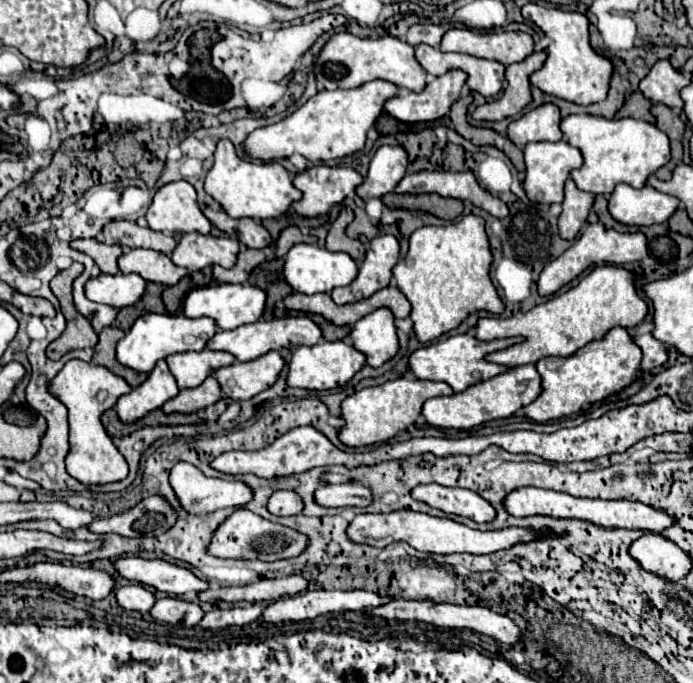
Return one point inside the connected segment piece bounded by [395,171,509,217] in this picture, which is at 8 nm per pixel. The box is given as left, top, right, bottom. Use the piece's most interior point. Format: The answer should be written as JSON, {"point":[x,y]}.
{"point":[463,185]}

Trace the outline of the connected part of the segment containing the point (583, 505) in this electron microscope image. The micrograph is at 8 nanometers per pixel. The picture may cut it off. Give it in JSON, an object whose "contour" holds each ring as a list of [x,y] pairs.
{"contour":[[[523,487],[515,489],[515,493],[507,495],[507,511],[515,517],[529,517],[529,515],[549,515],[555,519],[581,519],[589,521],[601,529],[641,529],[641,531],[663,531],[673,523],[667,513],[657,511],[649,505],[643,505],[639,501],[603,501],[603,499],[579,499],[571,497],[567,493],[549,491],[549,489],[537,489],[537,487]]]}

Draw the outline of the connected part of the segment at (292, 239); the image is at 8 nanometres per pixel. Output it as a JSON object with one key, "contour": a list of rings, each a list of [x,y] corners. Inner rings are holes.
{"contour":[[[287,227],[279,235],[279,257],[285,257],[287,251],[297,243],[315,243],[317,239],[311,235],[303,235],[297,227]]]}

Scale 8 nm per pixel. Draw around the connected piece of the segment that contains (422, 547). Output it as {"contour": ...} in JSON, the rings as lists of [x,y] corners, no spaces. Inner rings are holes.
{"contour":[[[393,511],[385,515],[355,515],[355,519],[347,527],[347,537],[353,543],[359,545],[371,545],[371,547],[387,547],[395,541],[405,541],[417,551],[429,551],[429,553],[475,553],[475,555],[487,555],[499,549],[513,547],[515,543],[531,541],[537,533],[533,529],[519,529],[509,527],[501,531],[475,531],[461,523],[455,523],[451,519],[439,519],[425,513],[413,513],[413,511]]]}

